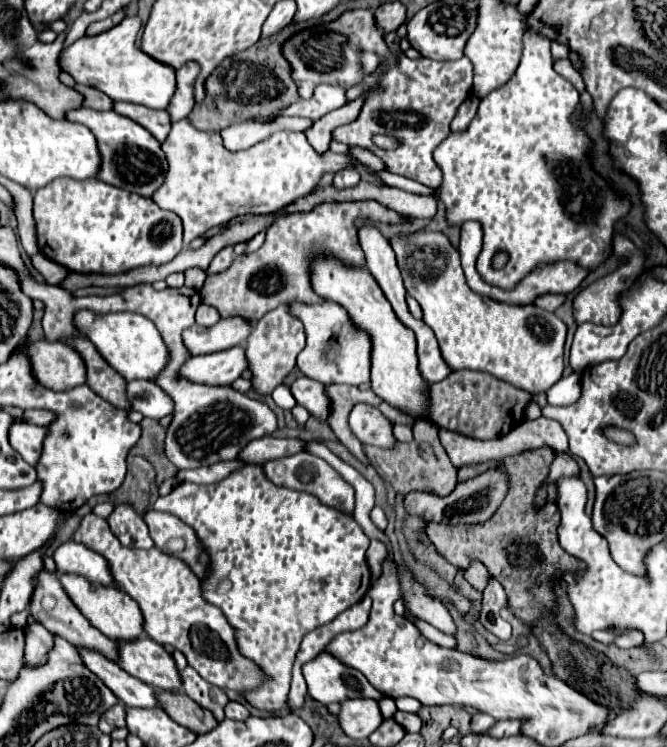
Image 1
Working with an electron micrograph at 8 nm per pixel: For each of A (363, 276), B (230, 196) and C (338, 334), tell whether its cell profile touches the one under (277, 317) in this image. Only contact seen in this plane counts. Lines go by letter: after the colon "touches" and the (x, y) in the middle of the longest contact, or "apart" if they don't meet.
A: apart
B: apart
C: touches (304, 331)

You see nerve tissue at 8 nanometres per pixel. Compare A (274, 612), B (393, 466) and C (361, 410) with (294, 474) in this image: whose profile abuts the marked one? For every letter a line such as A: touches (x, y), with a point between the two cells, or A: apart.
A: touches (302, 491)
B: apart
C: apart

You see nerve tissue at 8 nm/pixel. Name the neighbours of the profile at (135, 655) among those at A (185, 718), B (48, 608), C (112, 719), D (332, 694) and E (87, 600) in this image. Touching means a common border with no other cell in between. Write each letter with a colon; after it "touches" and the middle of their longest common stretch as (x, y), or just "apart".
A: touches (169, 692)
B: touches (118, 651)
C: apart
D: apart
E: touches (132, 641)

